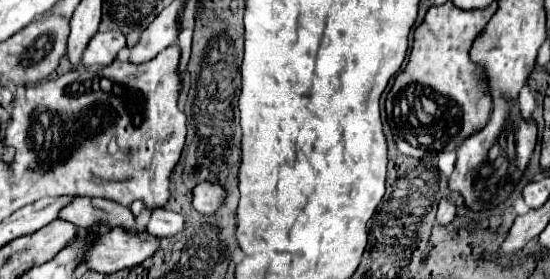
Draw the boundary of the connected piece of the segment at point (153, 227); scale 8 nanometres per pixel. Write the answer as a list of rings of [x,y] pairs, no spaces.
[[[157,208],[151,212],[151,220],[147,224],[147,232],[157,238],[171,238],[181,232],[185,226],[185,218],[181,214],[169,212],[165,208]]]

